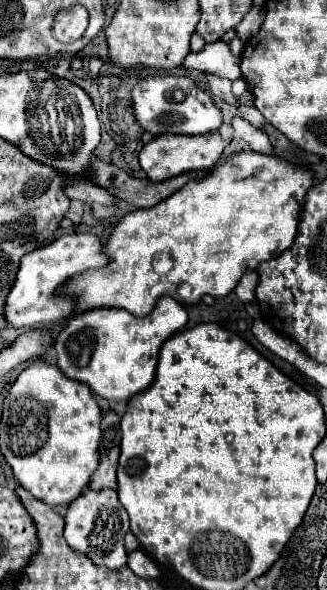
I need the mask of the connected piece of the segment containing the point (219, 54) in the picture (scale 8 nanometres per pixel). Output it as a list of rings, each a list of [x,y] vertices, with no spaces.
[[[223,40],[205,44],[205,48],[199,50],[199,52],[189,52],[185,62],[181,64],[181,68],[221,76],[221,78],[227,78],[231,82],[241,78],[239,58],[231,54],[229,44],[223,42]]]

